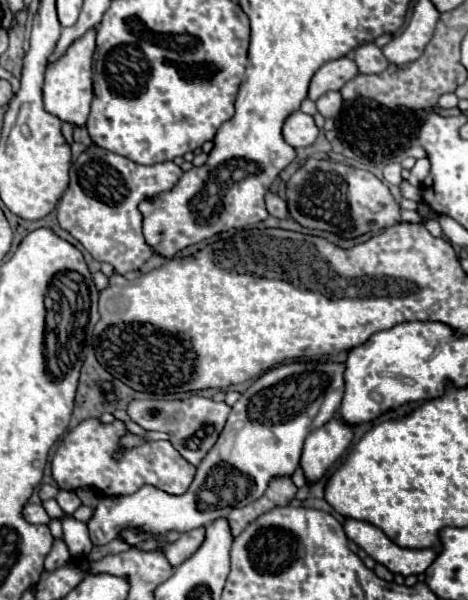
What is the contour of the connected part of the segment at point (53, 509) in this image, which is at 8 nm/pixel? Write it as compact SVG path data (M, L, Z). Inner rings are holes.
M50 499L42 502L43 507L51 519L63 519L67 515L62 511L55 499Z

